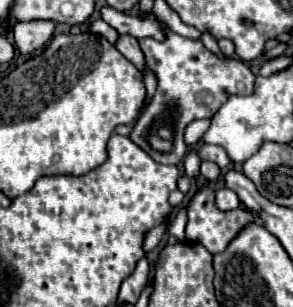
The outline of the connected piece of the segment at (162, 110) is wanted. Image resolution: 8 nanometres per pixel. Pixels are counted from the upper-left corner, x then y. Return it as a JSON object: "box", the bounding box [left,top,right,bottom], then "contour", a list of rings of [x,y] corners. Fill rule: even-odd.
{"box":[131,29,255,165],"contour":[[[167,29],[165,41],[155,41],[151,37],[139,39],[139,45],[145,53],[147,65],[157,75],[157,93],[153,95],[149,107],[137,119],[131,141],[137,143],[153,161],[163,165],[179,165],[187,153],[183,143],[183,129],[193,119],[213,117],[219,107],[231,95],[247,95],[255,89],[255,75],[239,59],[219,61],[211,51],[203,47],[201,41],[191,41],[181,35],[175,35]]]}

